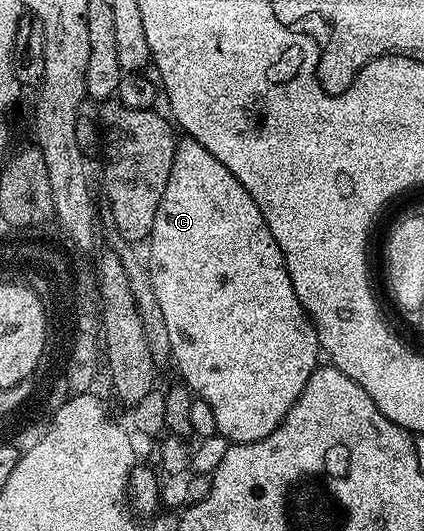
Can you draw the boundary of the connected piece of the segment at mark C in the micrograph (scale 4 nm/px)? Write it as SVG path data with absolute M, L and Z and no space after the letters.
M191 139L181 140L176 146L174 163L170 167L170 179L166 183L162 203L158 203L158 215L154 215L154 227L148 247L146 260L150 283L154 289L154 296L158 299L162 319L166 323L166 335L170 335L172 361L184 376L181 377L183 384L187 385L195 396L210 403L210 411L214 411L217 434L227 437L229 442L266 439L266 435L270 435L280 426L290 407L302 395L310 375L318 367L319 361L316 360L321 360L322 350L316 328L313 327L312 320L308 318L307 311L294 291L294 283L290 283L284 256L278 243L274 243L274 235L270 235L270 227L266 227L266 219L262 219L262 211L258 211L258 203L250 199L246 187L242 187L242 183L238 183L232 172L222 167L222 163L218 163L218 159L214 159L214 155L206 151L206 147Z

